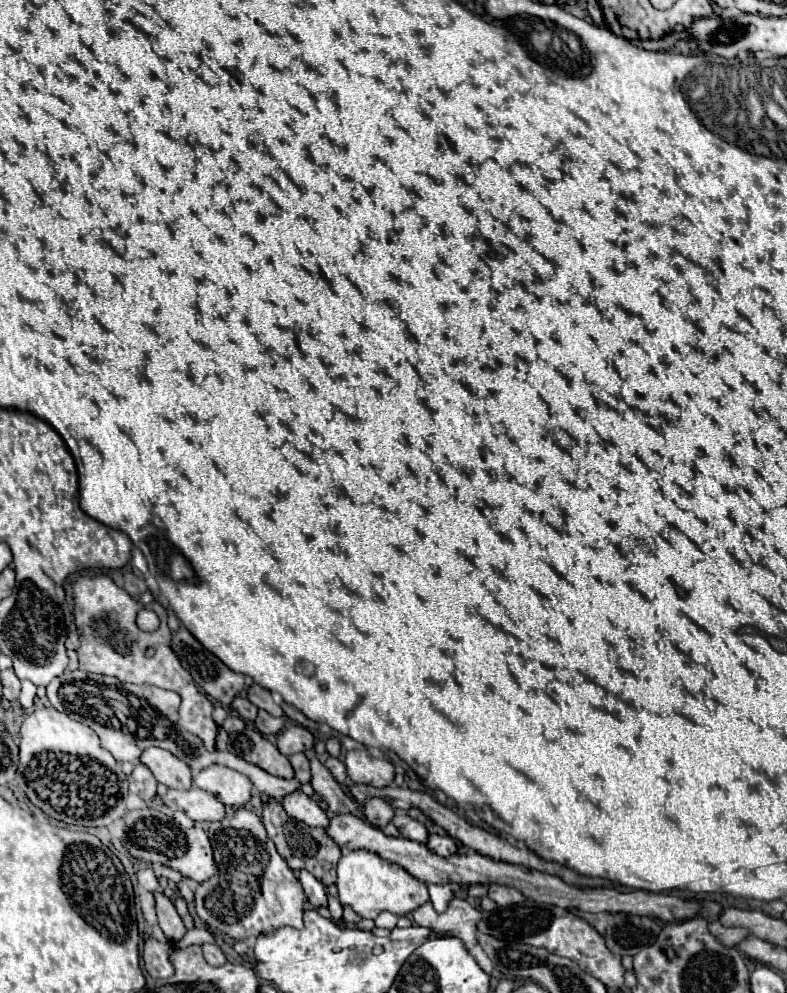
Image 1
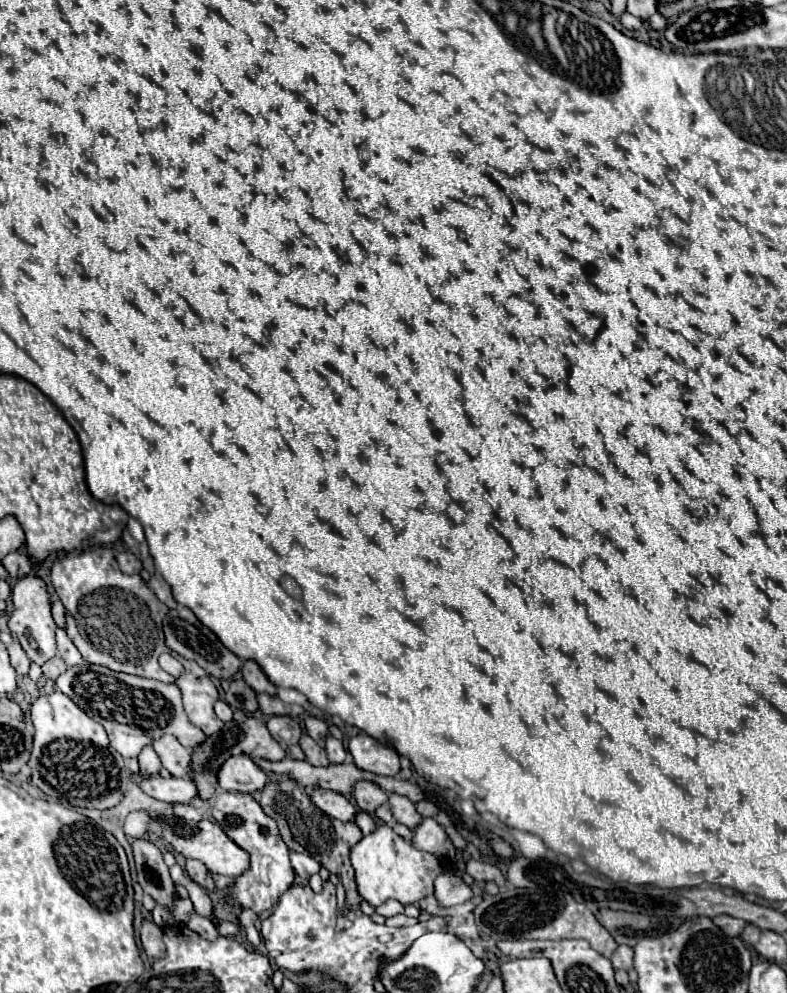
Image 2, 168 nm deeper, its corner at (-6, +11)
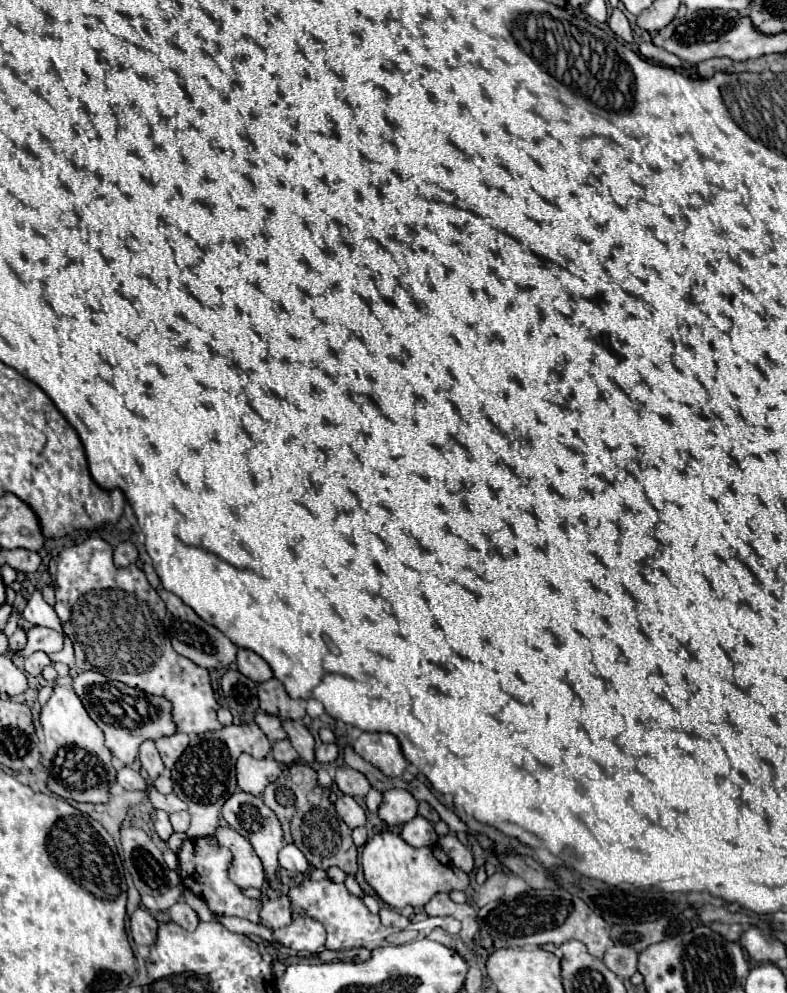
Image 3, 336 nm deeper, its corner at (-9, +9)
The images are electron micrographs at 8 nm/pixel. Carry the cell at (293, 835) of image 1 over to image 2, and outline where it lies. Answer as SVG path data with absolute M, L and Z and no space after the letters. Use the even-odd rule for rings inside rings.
M279 777L277 781L271 781L265 785L261 799L259 799L263 811L277 821L279 825L279 833L283 837L283 841L287 843L287 847L291 851L309 855L313 859L317 859L329 873L335 873L339 877L339 881L345 887L345 905L343 905L343 915L347 915L347 911L355 911L359 909L359 895L357 895L357 885L355 885L355 877L353 877L353 867L349 865L349 849L363 837L361 829L357 829L355 823L347 821L337 821L325 813L321 813L309 799L305 787L297 785L293 779L289 777Z

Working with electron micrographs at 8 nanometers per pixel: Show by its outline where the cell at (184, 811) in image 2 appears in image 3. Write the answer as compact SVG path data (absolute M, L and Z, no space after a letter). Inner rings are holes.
M186 811L172 813L170 815L170 823L172 823L172 827L174 827L176 833L186 833L188 831L188 825L190 825L190 815Z

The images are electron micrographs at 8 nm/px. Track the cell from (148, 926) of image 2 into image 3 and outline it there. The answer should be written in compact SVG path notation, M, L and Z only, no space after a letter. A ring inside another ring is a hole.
M140 907L130 915L130 931L136 945L152 945L156 939L156 927L158 921Z

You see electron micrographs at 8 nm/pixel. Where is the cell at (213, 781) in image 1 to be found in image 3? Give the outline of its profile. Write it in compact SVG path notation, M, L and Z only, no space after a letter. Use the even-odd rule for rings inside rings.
M244 753L238 757L236 763L238 787L252 795L260 795L268 783L274 783L278 779L280 771L282 767L272 755L266 755L264 759L254 759L252 755Z

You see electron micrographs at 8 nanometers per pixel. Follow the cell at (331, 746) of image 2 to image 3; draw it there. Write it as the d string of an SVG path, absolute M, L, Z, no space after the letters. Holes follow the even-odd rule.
M328 743L328 745L320 745L316 747L316 761L318 763L334 763L336 757L340 753L340 747L336 743Z

